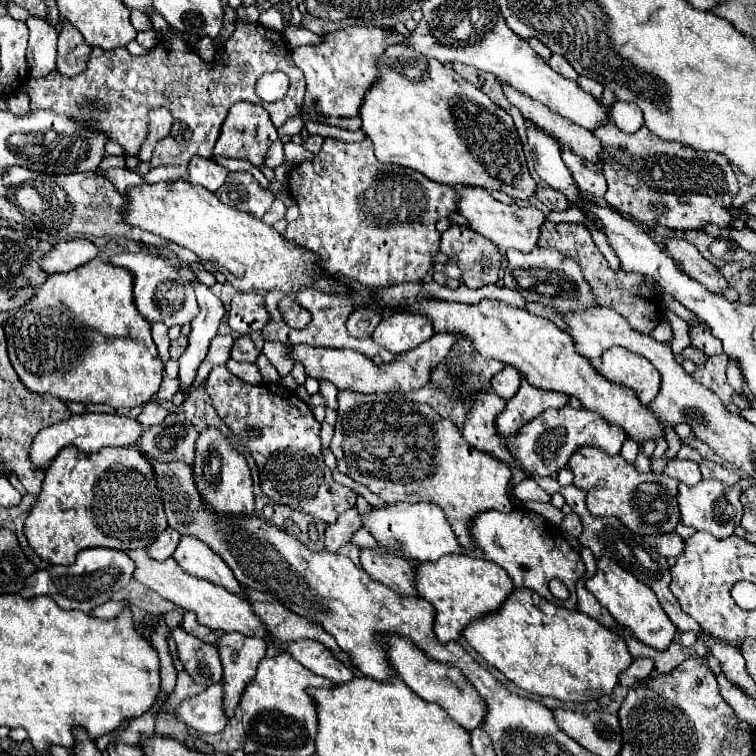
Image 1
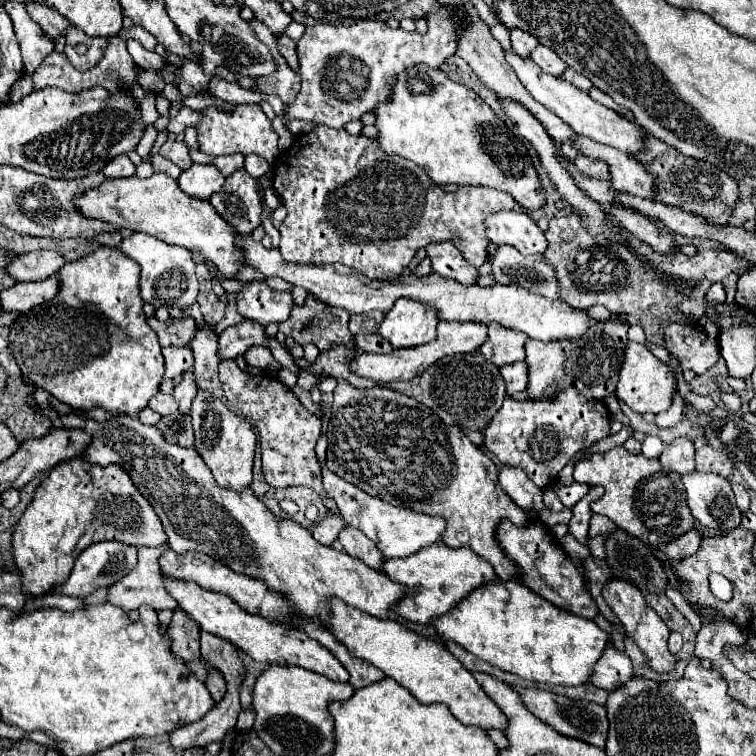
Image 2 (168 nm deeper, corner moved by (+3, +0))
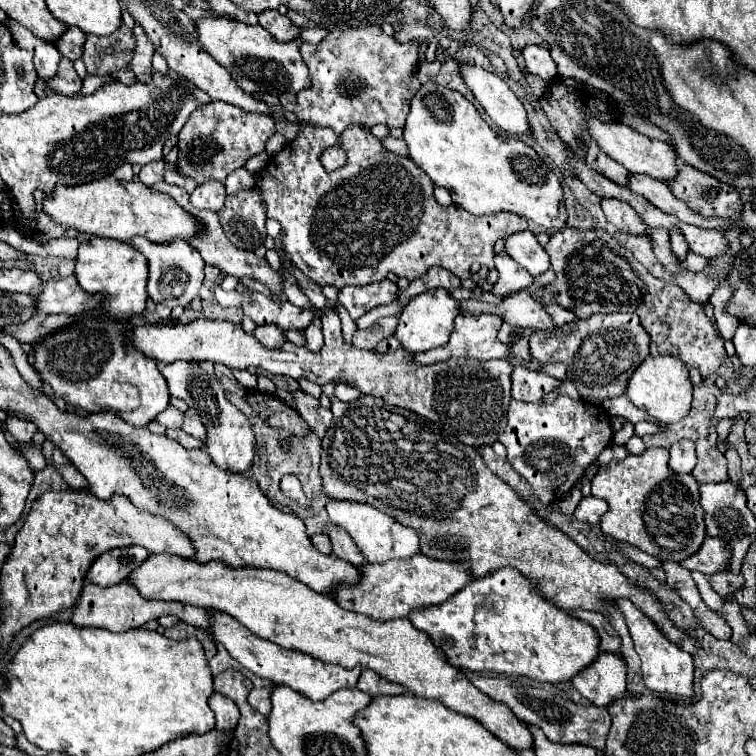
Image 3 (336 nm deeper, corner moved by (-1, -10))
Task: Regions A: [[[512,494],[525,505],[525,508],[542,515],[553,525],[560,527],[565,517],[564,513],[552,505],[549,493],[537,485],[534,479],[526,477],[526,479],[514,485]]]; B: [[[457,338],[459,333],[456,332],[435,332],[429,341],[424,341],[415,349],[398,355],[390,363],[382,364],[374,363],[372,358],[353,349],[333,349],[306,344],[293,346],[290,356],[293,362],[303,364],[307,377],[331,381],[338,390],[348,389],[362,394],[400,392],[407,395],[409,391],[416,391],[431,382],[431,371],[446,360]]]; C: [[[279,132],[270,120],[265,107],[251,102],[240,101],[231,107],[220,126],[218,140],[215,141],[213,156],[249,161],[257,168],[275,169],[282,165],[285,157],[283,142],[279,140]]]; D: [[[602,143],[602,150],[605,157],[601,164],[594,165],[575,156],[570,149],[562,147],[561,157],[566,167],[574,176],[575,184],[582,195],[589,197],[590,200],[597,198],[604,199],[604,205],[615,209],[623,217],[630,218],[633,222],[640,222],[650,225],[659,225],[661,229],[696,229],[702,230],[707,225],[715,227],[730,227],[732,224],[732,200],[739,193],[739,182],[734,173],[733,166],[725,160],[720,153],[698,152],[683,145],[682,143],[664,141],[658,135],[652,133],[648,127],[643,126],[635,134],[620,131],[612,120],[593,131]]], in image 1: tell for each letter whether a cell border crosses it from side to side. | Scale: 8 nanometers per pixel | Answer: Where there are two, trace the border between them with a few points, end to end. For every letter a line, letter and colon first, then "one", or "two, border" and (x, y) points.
A: two, border (550, 502), (527, 501), (524, 504)
B: one
C: two, border (279, 140), (276, 140), (267, 149), (264, 158), (265, 166)
D: two, border (599, 165), (598, 167), (603, 174), (606, 184), (603, 197)

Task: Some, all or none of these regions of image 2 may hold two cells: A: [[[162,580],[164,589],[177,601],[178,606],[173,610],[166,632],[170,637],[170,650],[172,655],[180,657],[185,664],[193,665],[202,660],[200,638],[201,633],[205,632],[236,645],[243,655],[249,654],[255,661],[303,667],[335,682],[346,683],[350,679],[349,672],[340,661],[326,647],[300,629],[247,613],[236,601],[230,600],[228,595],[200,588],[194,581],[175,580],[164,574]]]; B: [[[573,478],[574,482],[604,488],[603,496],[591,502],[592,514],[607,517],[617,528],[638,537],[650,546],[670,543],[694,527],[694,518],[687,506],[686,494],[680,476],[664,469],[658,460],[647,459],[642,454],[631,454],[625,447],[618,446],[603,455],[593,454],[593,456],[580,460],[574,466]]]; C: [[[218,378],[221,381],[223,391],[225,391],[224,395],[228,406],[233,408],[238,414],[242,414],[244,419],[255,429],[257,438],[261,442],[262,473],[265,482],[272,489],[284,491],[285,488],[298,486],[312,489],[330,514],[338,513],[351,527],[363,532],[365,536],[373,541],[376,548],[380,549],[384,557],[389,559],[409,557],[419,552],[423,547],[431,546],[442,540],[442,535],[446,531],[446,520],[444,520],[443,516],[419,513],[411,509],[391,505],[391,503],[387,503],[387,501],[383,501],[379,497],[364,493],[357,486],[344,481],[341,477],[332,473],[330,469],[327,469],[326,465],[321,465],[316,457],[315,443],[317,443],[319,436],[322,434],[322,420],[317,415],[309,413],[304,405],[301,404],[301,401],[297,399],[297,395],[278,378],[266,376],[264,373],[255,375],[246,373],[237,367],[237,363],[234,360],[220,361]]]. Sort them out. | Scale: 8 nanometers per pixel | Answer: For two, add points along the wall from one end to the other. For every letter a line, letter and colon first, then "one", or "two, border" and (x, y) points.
A: two, border (178, 607), (182, 608), (202, 631)
B: one
C: two, border (321, 465), (321, 484), (323, 490), (334, 501), (338, 512)

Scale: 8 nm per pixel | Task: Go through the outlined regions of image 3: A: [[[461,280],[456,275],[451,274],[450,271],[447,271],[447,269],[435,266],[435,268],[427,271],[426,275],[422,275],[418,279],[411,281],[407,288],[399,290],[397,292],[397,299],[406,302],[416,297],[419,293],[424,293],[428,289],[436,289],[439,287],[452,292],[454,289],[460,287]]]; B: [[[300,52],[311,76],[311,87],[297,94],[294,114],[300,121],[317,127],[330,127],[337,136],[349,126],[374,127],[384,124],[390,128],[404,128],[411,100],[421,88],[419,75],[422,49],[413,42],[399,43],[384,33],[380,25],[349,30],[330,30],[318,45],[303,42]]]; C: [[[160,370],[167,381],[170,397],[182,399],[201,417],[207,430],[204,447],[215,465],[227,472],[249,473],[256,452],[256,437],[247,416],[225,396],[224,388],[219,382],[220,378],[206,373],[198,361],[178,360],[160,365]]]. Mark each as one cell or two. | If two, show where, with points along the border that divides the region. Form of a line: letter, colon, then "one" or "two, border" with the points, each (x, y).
A: one
B: one
C: one

